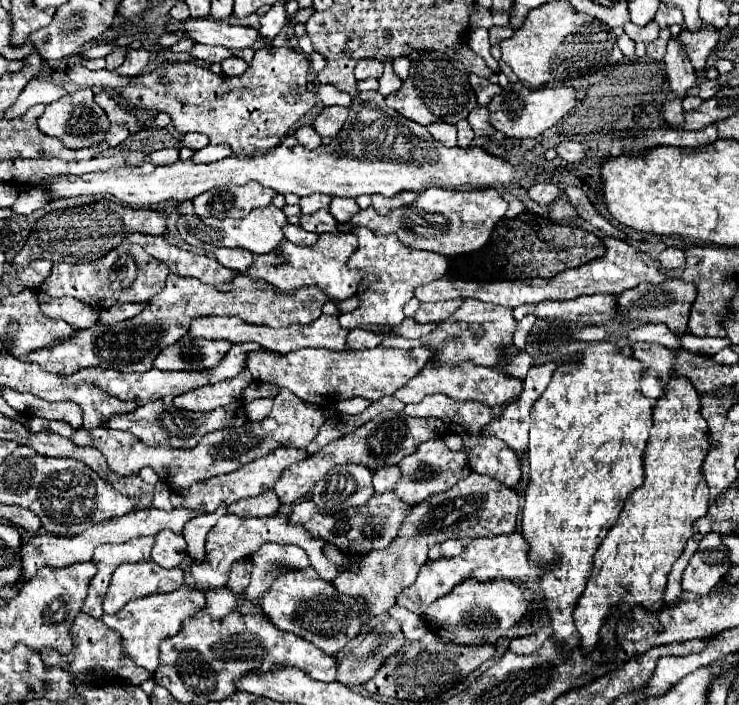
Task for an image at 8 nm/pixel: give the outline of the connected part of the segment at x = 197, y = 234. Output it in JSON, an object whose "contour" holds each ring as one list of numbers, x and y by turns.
{"contour":[[266,206,266,208,256,208,254,212,250,212,246,218,240,220,232,220,232,218,188,218,188,216,180,216,176,222,176,228,182,236,182,240,198,250,202,250,204,254,212,254,216,248,226,246,226,248,246,248,254,254,266,254,272,252,282,240,282,226,286,224,286,216,280,208,276,206]]}

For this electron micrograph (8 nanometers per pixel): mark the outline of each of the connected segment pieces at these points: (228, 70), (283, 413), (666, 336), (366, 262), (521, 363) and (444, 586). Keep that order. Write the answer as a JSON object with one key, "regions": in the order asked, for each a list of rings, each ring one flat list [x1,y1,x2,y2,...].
{"regions":[[[228,58,228,60,222,62,222,72,224,72,226,76,240,76,240,74,246,72,246,68,248,68,248,66,246,66,240,58]],[[280,390,274,398,274,408,268,418,262,422,244,422,240,428,222,428,216,432,210,432,210,436,204,436,194,448,158,448,158,446,146,446,130,432,112,430,112,428,94,428,94,430,76,430,70,438,74,444,80,446,92,446,98,448,110,470,120,476,132,476,138,474,140,468,150,466,158,472,162,482,176,484,180,488,188,488,196,480,214,478,220,474,228,474,238,470,240,466,266,456,268,452,280,448,280,446,292,446,292,448,306,448,318,434,320,426,324,424,326,416,316,410,314,406,308,406,306,402,298,400,292,392]],[[648,324,648,326,636,328,630,332,628,340,632,344,638,340,652,340,668,348,682,348,682,336,674,336,674,332,670,332,670,328,666,328,664,324]],[[354,228,354,234,358,234,358,250,350,258,350,268,364,270,366,276,362,278,362,284,358,286,356,296,360,298,362,306,354,312,346,312,340,316,340,326,346,330,354,328,366,328,368,332,376,334,392,334,392,328,398,326,406,316,402,312,402,306,414,296,414,288,420,284,428,284,434,280,442,280,448,276,450,270,450,258,426,252,426,250,412,250,404,246,398,236,392,234,374,234,370,228]],[[520,354,520,356,514,356,506,366,504,370,510,374,510,376,516,376,520,380,526,378,528,374,528,368,534,364,534,358,530,354]],[[510,532,506,536,474,538,474,540,470,540,470,544,464,548,464,552,460,556,428,560,420,568,416,582,398,596,398,606,408,608,410,612,416,612,422,616,424,610,434,600,452,592,452,588,456,584,460,584,462,580,468,580,468,578,476,578,480,582,486,582,486,580,526,580,526,578,540,578,540,576,542,576,542,568,538,568,538,564,530,564,526,540,522,540,520,532]]]}

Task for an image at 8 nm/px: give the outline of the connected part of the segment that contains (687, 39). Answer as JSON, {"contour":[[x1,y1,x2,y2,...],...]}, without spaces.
{"contour":[[702,24,702,32,680,32,680,40,686,46,686,52,692,60,694,70,702,70,706,64,708,54,712,52,712,48,718,42,720,32,716,28,710,28,710,24]]}

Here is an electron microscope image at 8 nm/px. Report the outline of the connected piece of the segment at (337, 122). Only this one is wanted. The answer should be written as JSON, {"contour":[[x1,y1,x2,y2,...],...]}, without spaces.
{"contour":[[326,106,312,122,312,128,320,134,320,136,330,136,334,138,340,130,342,130,342,124,348,116,348,108,342,108,342,106]]}

